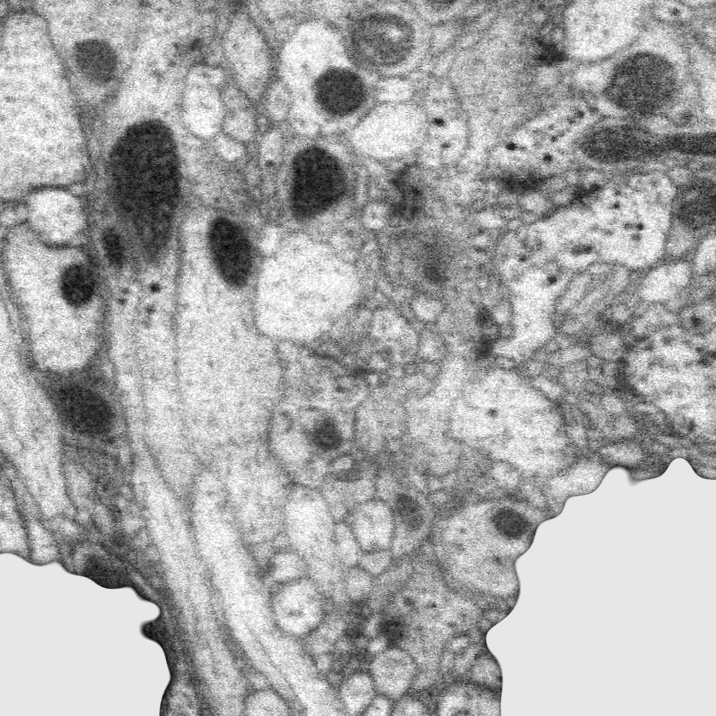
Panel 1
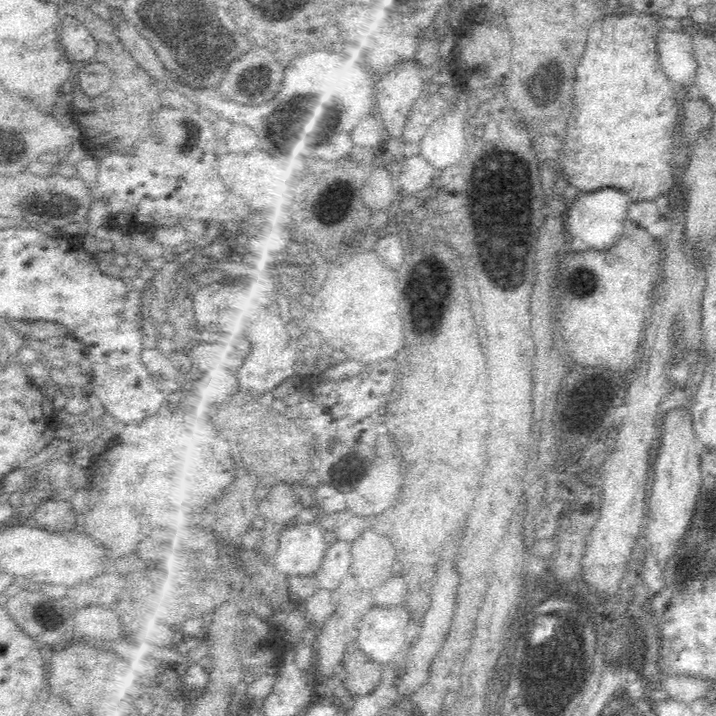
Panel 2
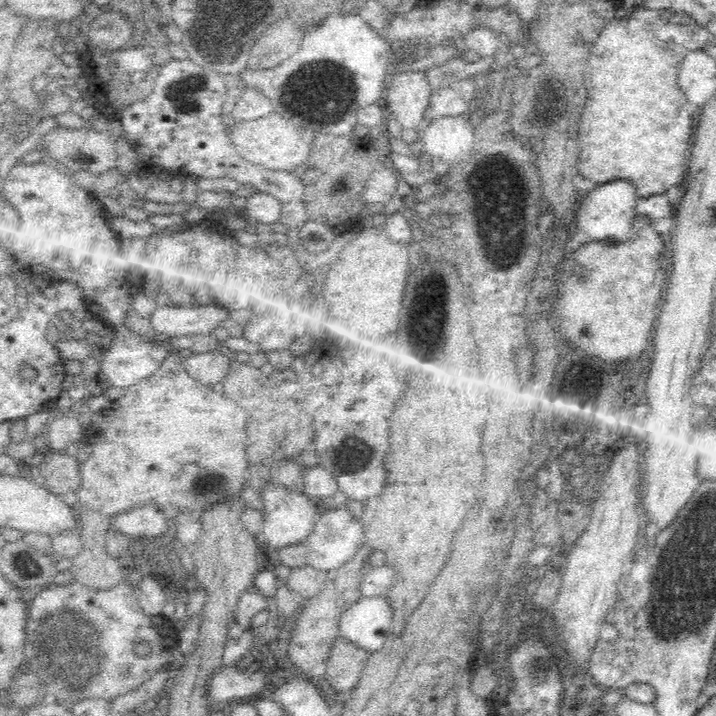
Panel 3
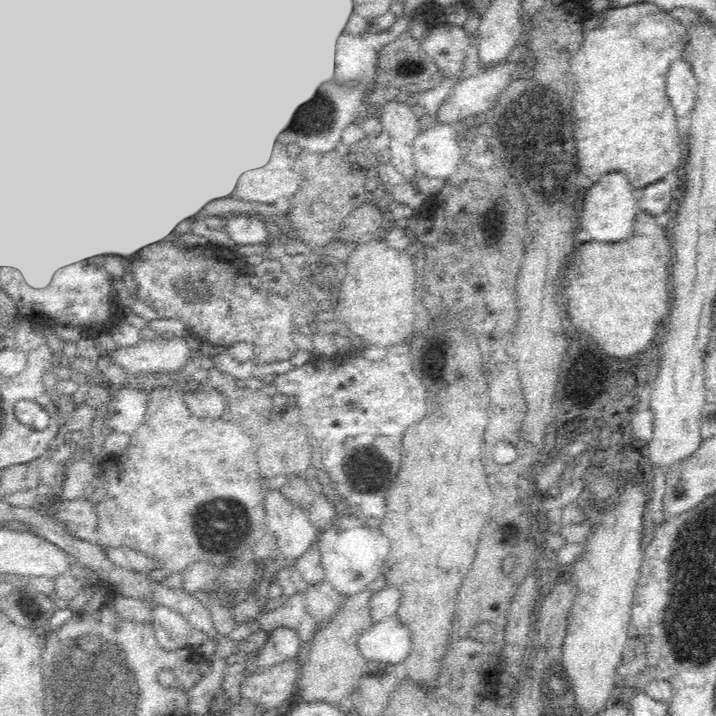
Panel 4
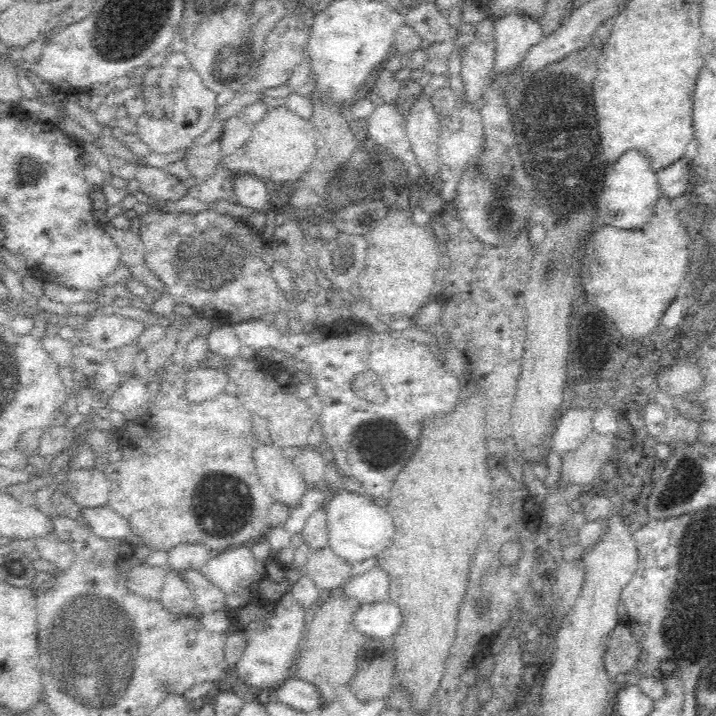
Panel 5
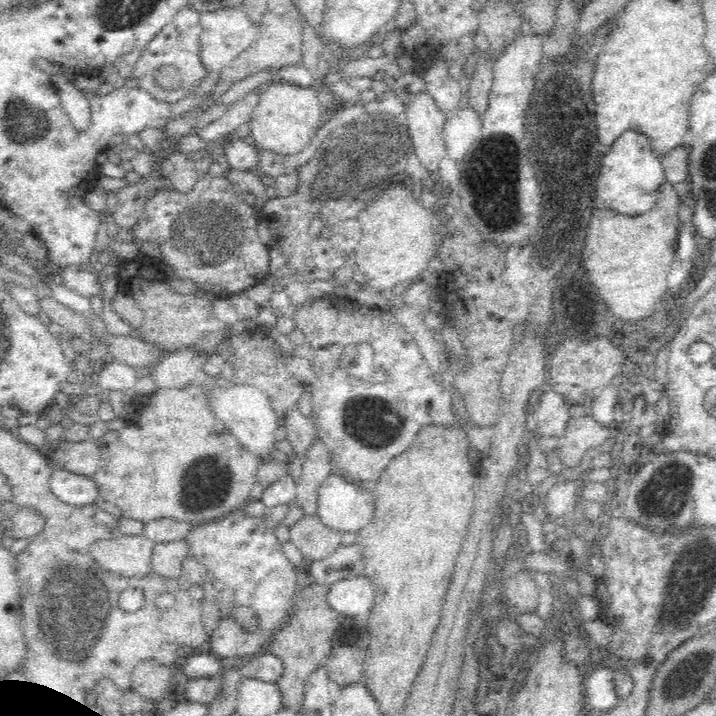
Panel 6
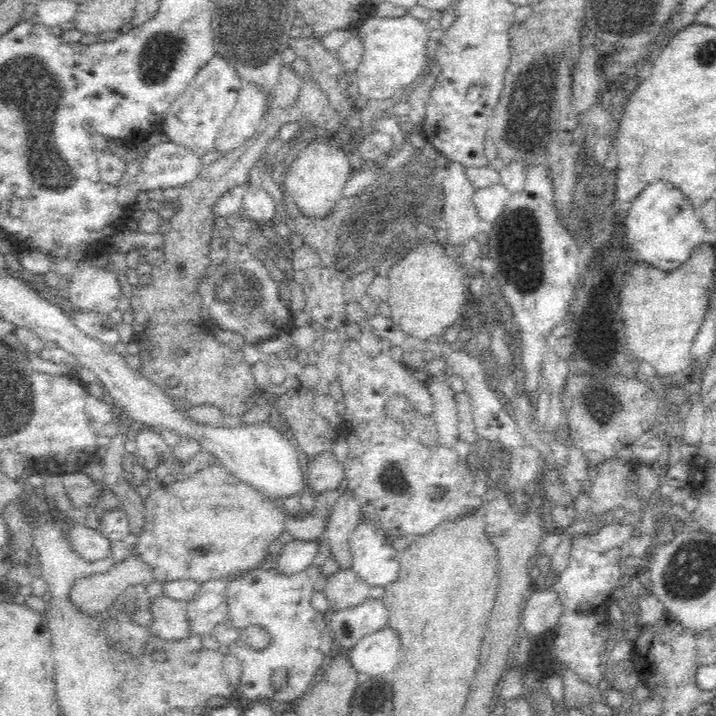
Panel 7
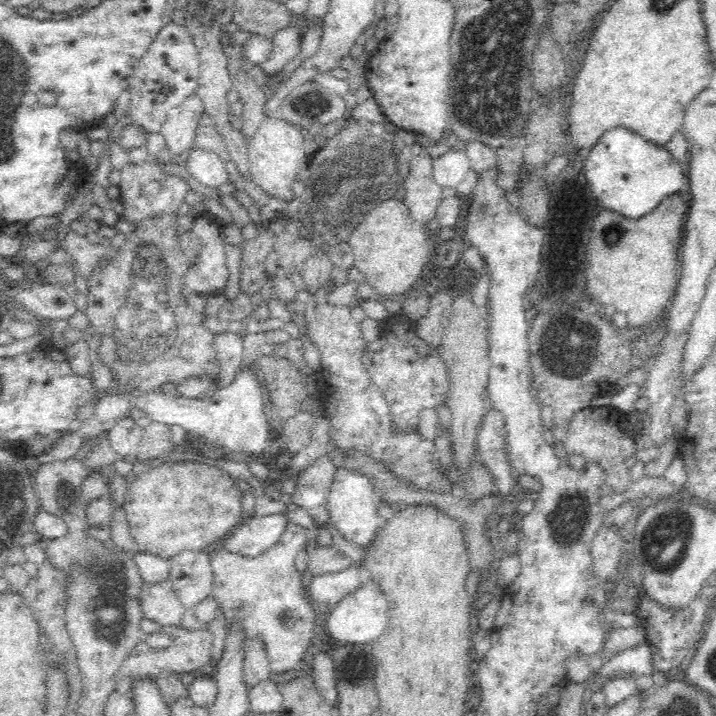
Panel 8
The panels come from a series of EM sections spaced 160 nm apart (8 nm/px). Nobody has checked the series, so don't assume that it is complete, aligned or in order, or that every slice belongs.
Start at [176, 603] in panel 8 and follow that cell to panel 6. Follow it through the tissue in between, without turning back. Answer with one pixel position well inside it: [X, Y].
[133, 556]

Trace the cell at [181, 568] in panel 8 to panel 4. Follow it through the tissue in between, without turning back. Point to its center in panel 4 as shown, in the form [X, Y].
[172, 630]

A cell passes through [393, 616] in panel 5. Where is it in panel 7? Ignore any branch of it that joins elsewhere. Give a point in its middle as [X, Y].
[377, 654]

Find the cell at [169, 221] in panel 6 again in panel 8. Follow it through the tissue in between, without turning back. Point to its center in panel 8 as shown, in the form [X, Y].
[209, 271]

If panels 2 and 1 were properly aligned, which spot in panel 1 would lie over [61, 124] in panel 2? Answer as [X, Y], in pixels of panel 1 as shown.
[583, 69]

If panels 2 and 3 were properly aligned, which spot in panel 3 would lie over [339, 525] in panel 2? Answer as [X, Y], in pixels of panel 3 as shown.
[336, 507]

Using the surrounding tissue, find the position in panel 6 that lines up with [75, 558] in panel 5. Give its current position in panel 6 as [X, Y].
[61, 521]

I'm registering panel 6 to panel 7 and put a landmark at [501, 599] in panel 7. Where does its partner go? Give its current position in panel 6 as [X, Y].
[470, 541]

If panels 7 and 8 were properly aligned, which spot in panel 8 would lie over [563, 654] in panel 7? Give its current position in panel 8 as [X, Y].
[548, 611]

